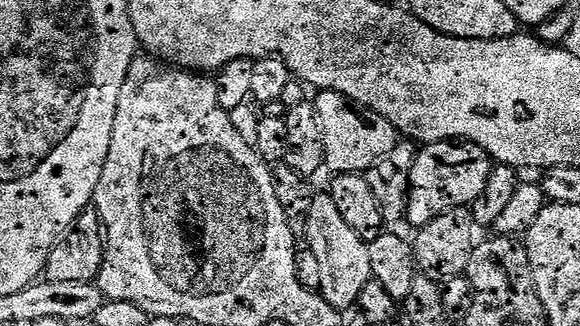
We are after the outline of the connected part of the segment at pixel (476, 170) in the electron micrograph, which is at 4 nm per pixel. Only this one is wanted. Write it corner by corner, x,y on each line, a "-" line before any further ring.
439,140
435,144
424,143
415,153
413,170
411,171
411,189
407,195
406,223
411,223
415,230
421,229
427,223
445,211
454,208
466,208
472,205
475,199
486,188
491,176
493,161
480,144
469,144
453,140

